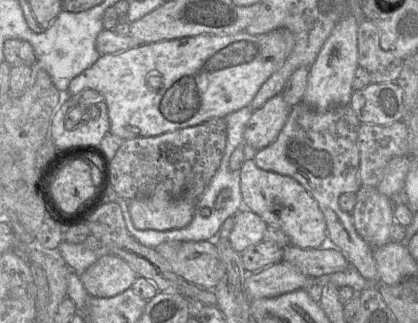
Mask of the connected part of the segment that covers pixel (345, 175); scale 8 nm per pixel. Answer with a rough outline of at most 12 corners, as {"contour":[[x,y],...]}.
{"contour":[[350,104],[291,107],[253,160],[315,199],[328,243],[379,283],[341,194],[361,186]]}

